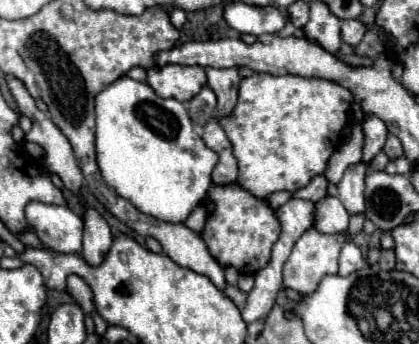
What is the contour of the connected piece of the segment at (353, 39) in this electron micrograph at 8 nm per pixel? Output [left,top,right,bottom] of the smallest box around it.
[342,19,366,45]

